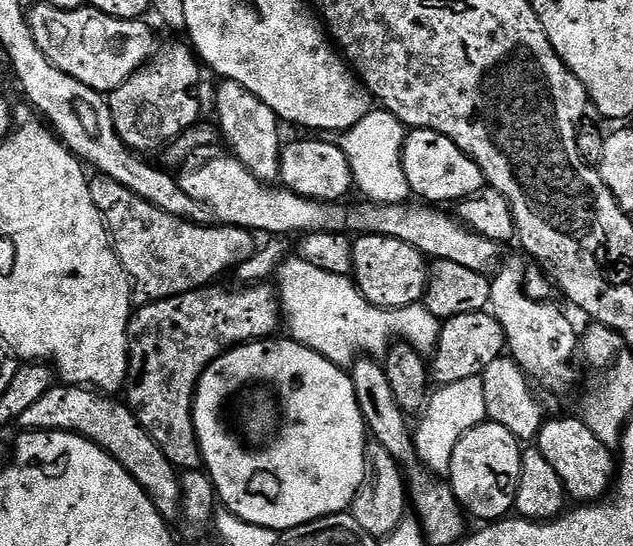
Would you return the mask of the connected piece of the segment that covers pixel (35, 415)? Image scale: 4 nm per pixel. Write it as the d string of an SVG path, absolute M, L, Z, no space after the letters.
M56 386L49 389L31 409L25 410L17 424L20 429L36 432L72 432L101 446L114 460L121 462L125 470L129 470L141 490L149 494L153 506L157 506L164 520L174 522L180 519L183 502L180 473L171 465L169 458L161 454L161 446L149 438L122 399L86 386Z

